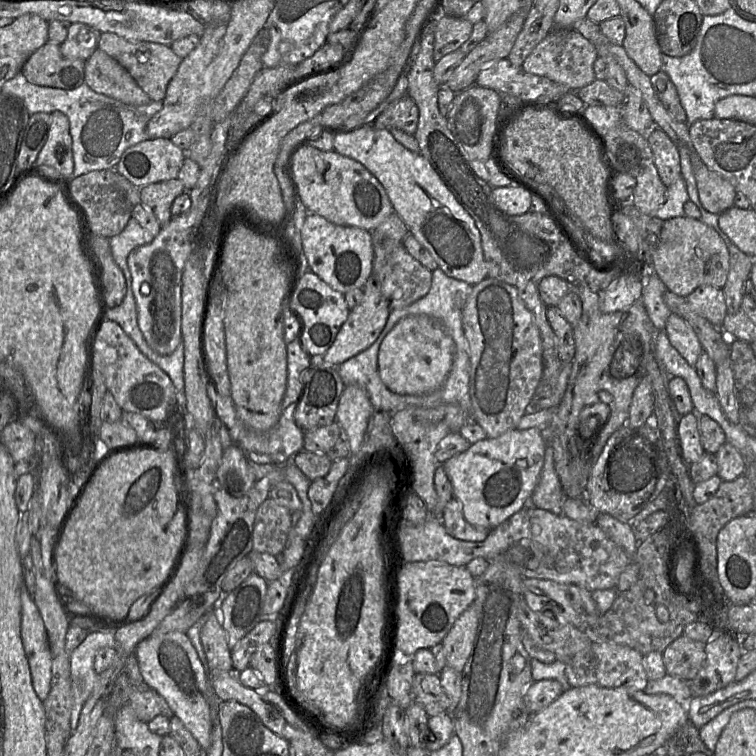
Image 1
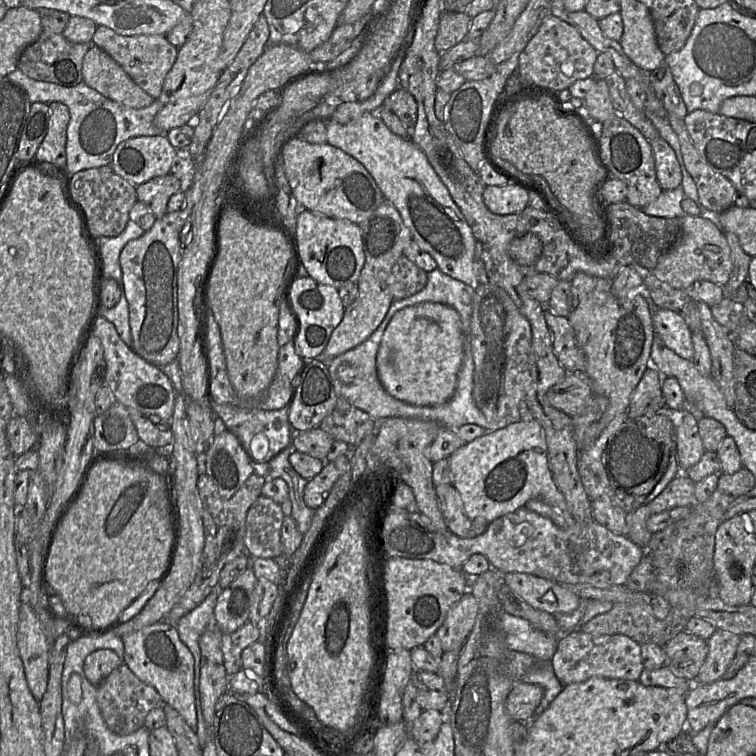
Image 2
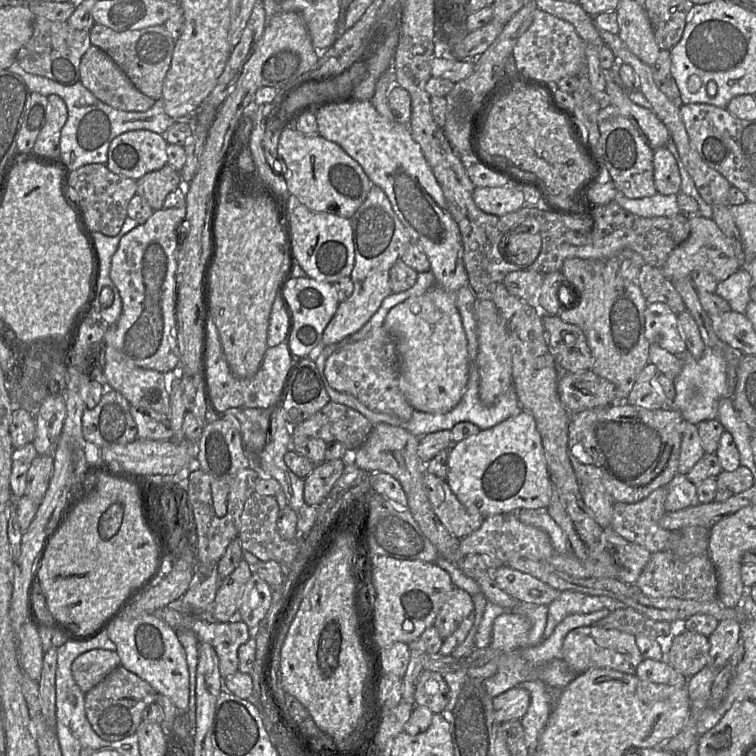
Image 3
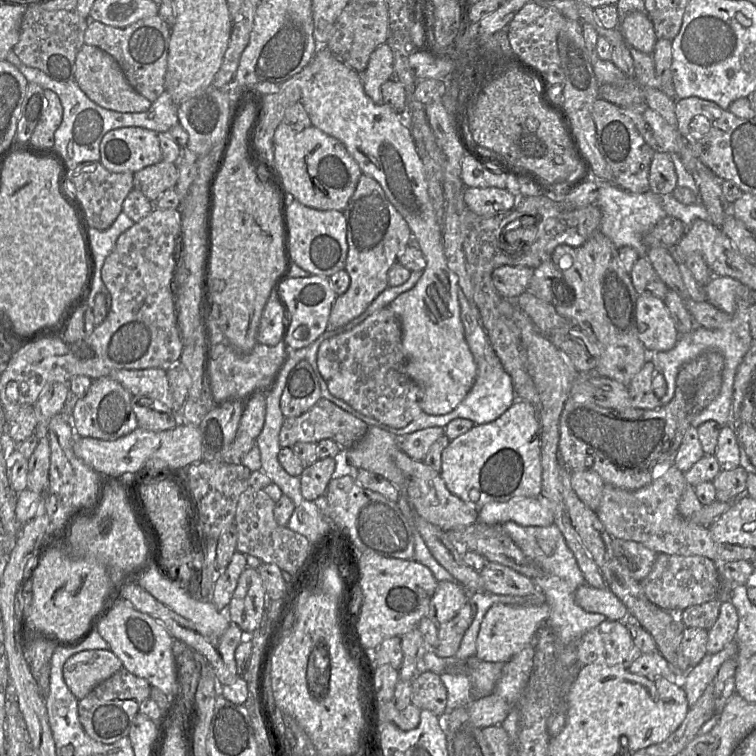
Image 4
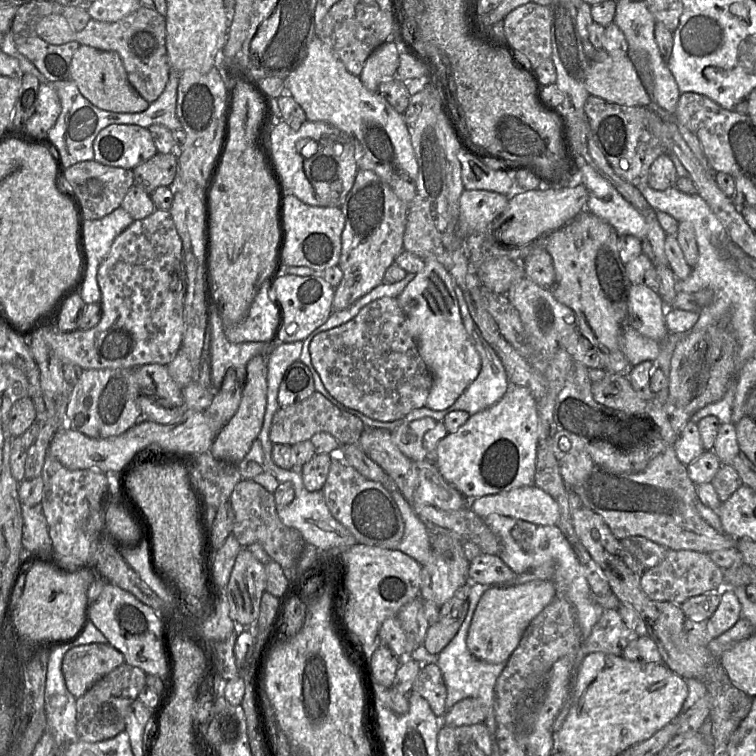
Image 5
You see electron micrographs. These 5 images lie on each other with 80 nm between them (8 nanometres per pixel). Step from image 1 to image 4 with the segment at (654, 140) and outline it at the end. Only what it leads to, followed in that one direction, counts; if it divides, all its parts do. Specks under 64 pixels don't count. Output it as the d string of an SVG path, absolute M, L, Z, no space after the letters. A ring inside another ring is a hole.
M655 151L649 170L650 191L657 195L672 194L678 186L678 177L669 153Z

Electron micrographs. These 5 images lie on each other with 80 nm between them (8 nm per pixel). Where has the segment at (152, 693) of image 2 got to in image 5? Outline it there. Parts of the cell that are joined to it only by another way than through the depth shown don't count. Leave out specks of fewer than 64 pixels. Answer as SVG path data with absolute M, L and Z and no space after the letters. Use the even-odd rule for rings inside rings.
M126 662L100 678L84 695L76 698L76 732L79 739L99 742L125 731L128 709L145 686L146 673Z

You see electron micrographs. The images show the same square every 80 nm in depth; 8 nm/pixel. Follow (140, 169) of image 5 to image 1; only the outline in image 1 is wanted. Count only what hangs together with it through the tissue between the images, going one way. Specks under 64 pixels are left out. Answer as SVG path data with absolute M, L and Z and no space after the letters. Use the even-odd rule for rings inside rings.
M178 178L149 184L140 188L141 203L149 208L161 224L167 225L171 218L171 205L174 199L185 192Z

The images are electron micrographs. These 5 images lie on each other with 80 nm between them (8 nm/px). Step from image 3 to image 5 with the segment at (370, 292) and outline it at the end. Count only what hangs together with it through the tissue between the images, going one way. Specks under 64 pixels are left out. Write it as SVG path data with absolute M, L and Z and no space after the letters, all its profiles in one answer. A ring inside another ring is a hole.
M359 169L341 210L345 217L345 226L341 235L342 247L338 266L343 271L343 278L334 291L333 311L349 308L384 282L385 271L404 250L403 237L408 205L376 173Z

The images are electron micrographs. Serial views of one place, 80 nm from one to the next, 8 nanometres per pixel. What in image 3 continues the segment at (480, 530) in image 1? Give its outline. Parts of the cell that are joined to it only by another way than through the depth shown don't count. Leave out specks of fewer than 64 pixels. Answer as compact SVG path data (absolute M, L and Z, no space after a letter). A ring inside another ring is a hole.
M425 470L423 483L433 511L453 536L460 539L480 528L485 517L470 513L446 480Z

